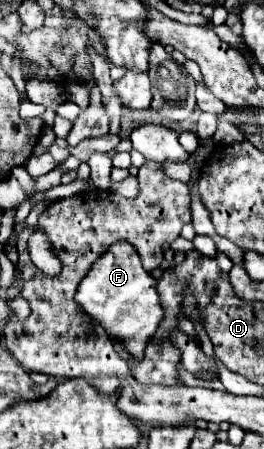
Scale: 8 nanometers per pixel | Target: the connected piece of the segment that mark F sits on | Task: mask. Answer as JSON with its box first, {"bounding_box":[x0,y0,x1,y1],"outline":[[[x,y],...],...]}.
{"bounding_box":[75,242,163,360],"outline":[[[115,242],[97,262],[93,262],[77,288],[75,302],[91,324],[103,328],[105,336],[117,340],[135,360],[143,358],[143,350],[163,318],[155,280],[143,270],[137,250],[133,250],[129,242]]]}

